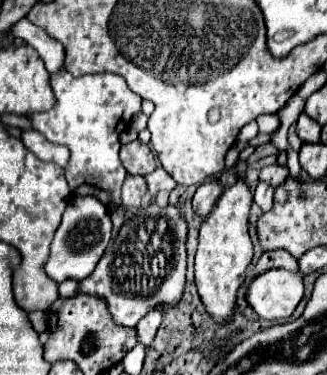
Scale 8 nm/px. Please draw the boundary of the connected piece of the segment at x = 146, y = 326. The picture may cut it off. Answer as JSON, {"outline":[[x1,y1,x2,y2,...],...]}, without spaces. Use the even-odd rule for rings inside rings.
{"outline":[[154,309,154,311,148,311,140,321,138,321,138,343,142,345,150,345,158,327,160,327,160,321,162,321,162,309]]}

